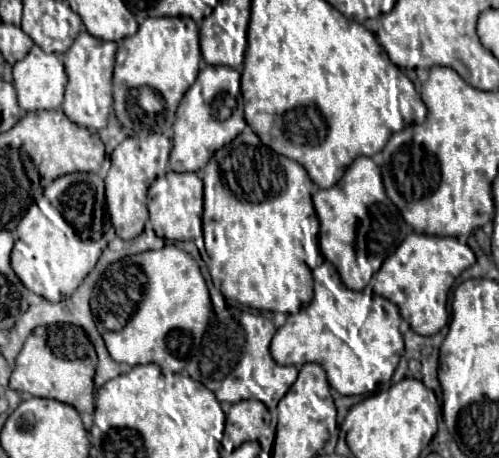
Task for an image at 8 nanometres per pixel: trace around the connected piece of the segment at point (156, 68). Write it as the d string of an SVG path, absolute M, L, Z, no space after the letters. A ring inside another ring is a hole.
M147 17L139 31L133 37L123 39L121 47L117 49L117 63L113 73L113 107L115 115L121 121L121 125L133 129L137 135L145 133L165 133L173 127L175 111L179 107L179 101L183 99L183 93L195 83L195 77L199 73L199 29L193 19L189 17Z

